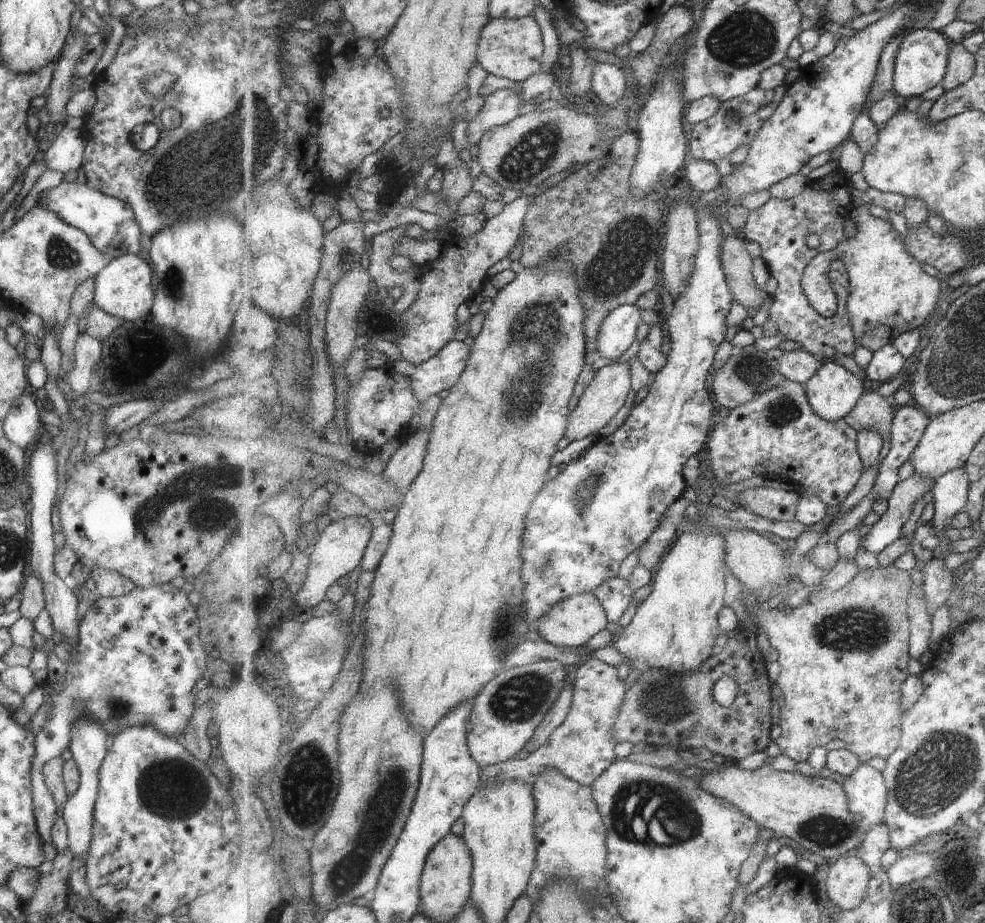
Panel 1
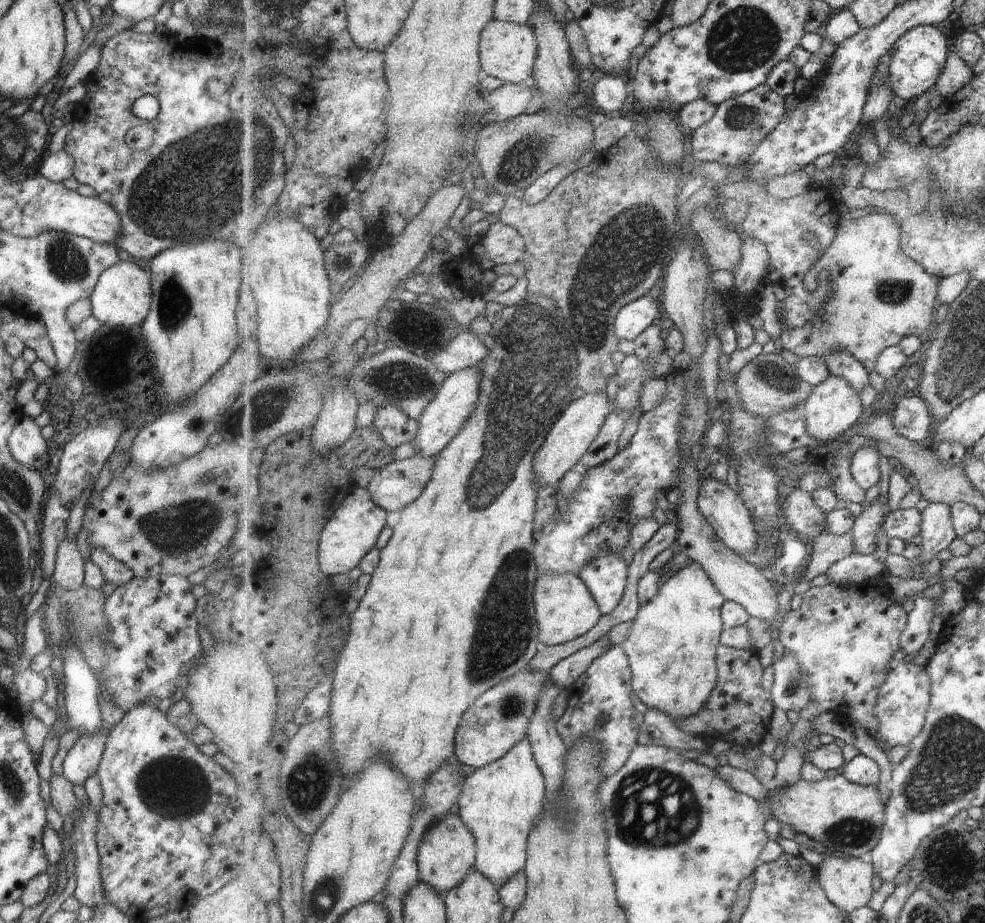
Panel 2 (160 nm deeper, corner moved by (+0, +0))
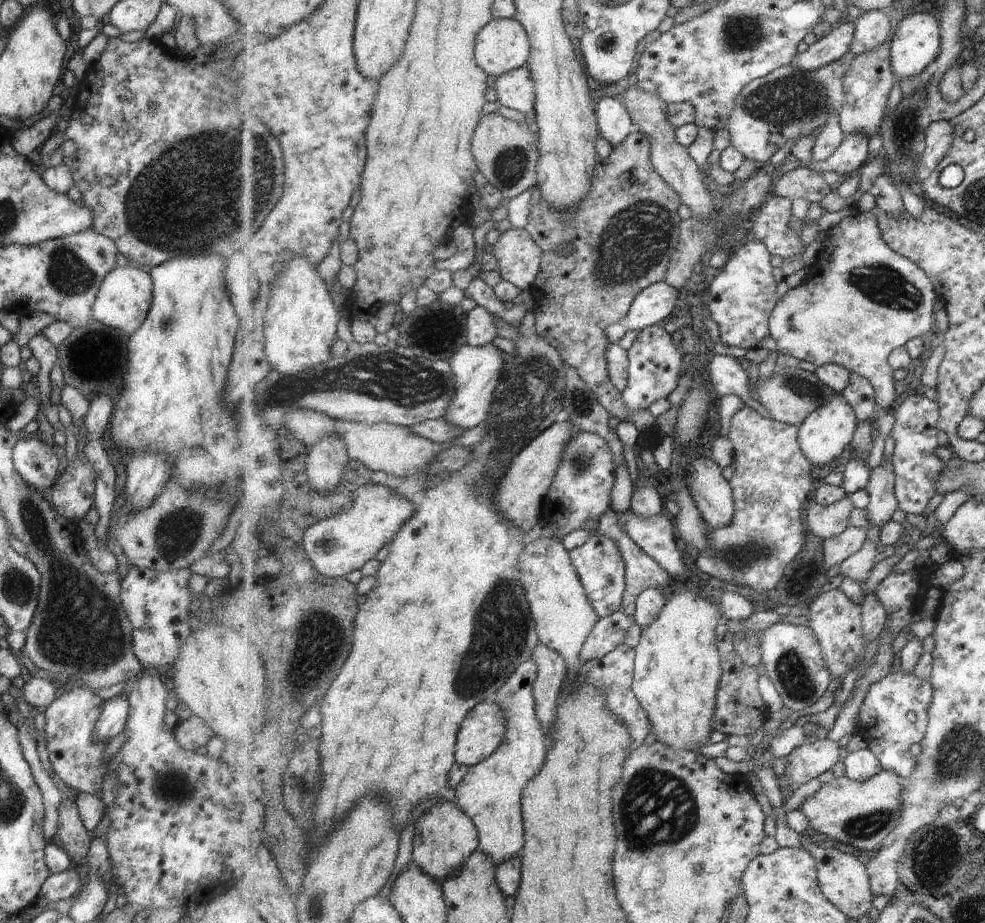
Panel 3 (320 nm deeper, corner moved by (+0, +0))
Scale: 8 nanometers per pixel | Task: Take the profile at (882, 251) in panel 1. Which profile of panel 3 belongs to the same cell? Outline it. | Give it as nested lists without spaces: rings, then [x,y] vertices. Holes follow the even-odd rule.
[[[854,210],[853,214],[846,216],[836,225],[828,228],[825,232],[827,233],[826,241],[823,243],[823,247],[817,256],[817,260],[815,260],[814,270],[812,271],[809,280],[801,286],[789,289],[787,294],[780,299],[779,305],[775,306],[773,309],[771,318],[769,318],[770,336],[775,340],[777,350],[788,355],[790,358],[795,357],[799,361],[805,360],[811,362],[816,367],[822,367],[828,364],[841,365],[847,370],[850,370],[851,374],[860,374],[863,378],[869,380],[876,389],[876,401],[878,406],[883,409],[893,409],[898,403],[898,394],[897,386],[895,386],[895,378],[893,378],[894,368],[889,364],[888,358],[896,348],[905,347],[910,340],[923,336],[923,334],[927,334],[927,332],[935,331],[933,322],[935,322],[935,309],[939,305],[939,294],[935,287],[935,281],[920,267],[920,265],[915,264],[915,261],[894,251],[888,245],[888,241],[886,241],[881,234],[878,216],[873,211],[857,212],[857,210]]]

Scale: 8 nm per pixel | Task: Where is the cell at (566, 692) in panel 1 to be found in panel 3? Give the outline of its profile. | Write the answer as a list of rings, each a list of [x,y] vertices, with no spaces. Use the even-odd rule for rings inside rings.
[[[622,610],[611,616],[600,618],[585,641],[584,650],[580,654],[583,663],[600,659],[615,650],[625,640],[627,631],[635,624],[634,619]]]

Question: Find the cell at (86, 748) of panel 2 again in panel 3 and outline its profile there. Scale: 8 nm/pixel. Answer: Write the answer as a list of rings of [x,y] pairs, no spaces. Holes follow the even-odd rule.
[[[117,695],[103,701],[101,712],[93,725],[92,737],[103,744],[124,728],[129,703],[125,695]]]

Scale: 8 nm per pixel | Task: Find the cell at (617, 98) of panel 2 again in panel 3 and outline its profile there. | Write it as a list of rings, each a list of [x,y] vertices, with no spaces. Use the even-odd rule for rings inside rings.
[[[618,95],[599,98],[597,120],[600,136],[610,144],[612,150],[636,130],[630,112]]]

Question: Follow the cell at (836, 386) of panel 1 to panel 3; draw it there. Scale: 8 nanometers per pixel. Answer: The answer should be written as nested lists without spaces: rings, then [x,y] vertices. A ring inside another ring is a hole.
[[[836,394],[836,397],[824,407],[812,412],[808,419],[800,427],[800,445],[805,456],[817,466],[827,466],[835,462],[845,448],[851,444],[853,434],[857,430],[858,420],[856,412],[853,410],[846,398],[842,394]]]

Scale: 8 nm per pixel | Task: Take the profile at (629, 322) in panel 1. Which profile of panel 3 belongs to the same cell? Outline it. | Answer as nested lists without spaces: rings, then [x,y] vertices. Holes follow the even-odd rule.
[[[661,281],[645,288],[633,301],[628,312],[629,330],[644,331],[669,318],[677,306],[679,291],[673,285]]]

